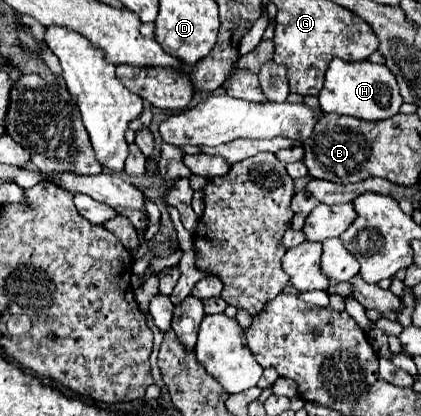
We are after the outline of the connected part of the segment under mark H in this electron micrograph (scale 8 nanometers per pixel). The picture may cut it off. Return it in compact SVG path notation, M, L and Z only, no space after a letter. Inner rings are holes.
M332 61L326 69L326 81L318 95L320 107L324 113L348 115L364 121L382 121L398 115L400 105L404 103L398 93L398 83L392 71L386 65L374 65L370 61L346 63L346 61Z

